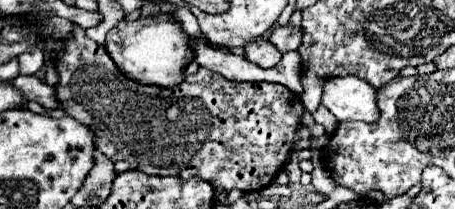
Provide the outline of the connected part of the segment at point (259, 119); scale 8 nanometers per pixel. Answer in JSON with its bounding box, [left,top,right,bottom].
[55,23,305,193]

